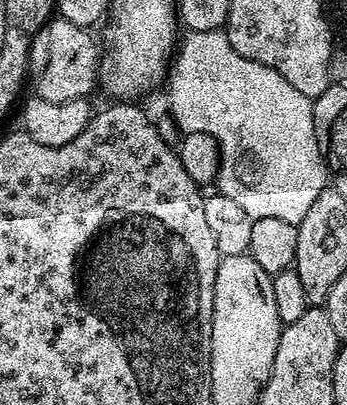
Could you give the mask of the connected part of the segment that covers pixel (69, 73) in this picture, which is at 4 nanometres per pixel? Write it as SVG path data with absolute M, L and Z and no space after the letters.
M55 16L46 22L44 34L46 33L46 62L42 65L42 74L38 77L38 89L36 96L40 99L48 99L48 103L68 103L68 99L89 98L94 85L100 81L100 45L94 42L94 37L89 28L76 23L68 23L68 19Z

